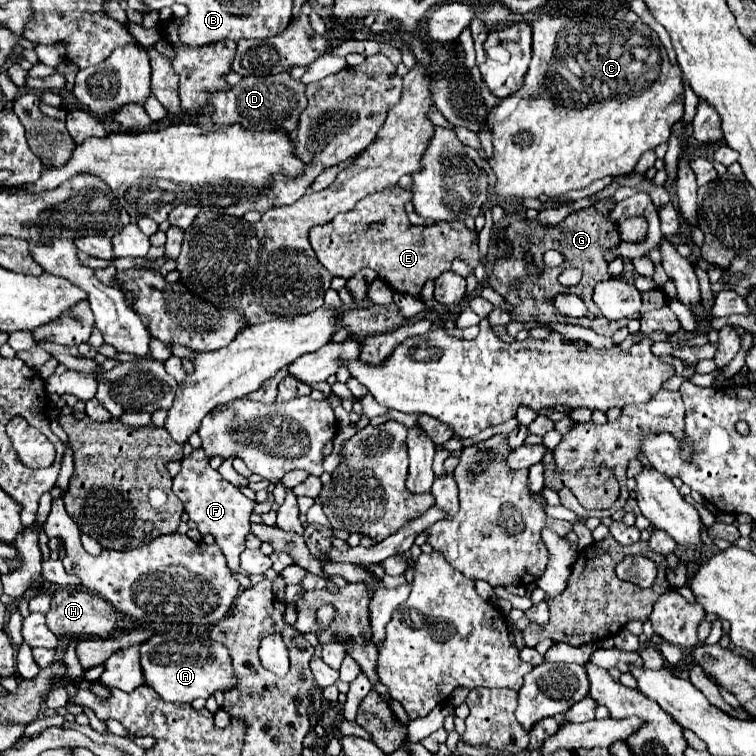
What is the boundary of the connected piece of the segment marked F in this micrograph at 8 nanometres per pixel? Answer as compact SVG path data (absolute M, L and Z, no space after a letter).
M195 449L189 457L181 461L181 465L181 471L173 477L173 493L183 501L189 519L197 525L201 535L211 533L215 537L217 545L223 549L223 555L227 557L229 569L248 576L239 567L239 556L245 551L245 537L251 531L251 499L245 497L229 481L225 481L215 469L211 469L203 449Z

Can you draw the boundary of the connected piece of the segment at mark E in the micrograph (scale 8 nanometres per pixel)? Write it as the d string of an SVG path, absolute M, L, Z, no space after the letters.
M395 185L387 191L367 195L355 205L353 211L339 213L331 223L315 227L309 239L321 265L331 275L339 275L343 279L349 279L363 267L371 267L395 291L419 297L425 281L443 275L443 271L449 271L455 257L463 259L473 269L479 263L487 263L485 259L481 261L477 231L467 229L463 221L431 227L411 225L405 213L407 201L411 201L411 191Z

